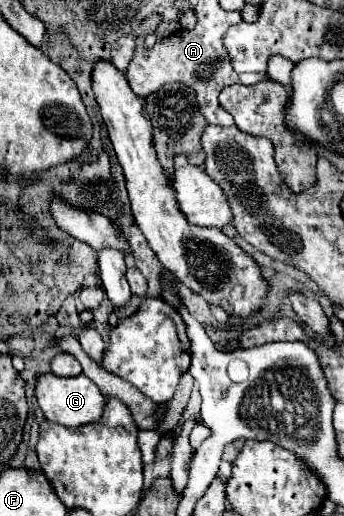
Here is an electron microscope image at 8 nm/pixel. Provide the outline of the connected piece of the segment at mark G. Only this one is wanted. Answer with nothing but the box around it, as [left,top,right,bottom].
[36,372,106,428]

